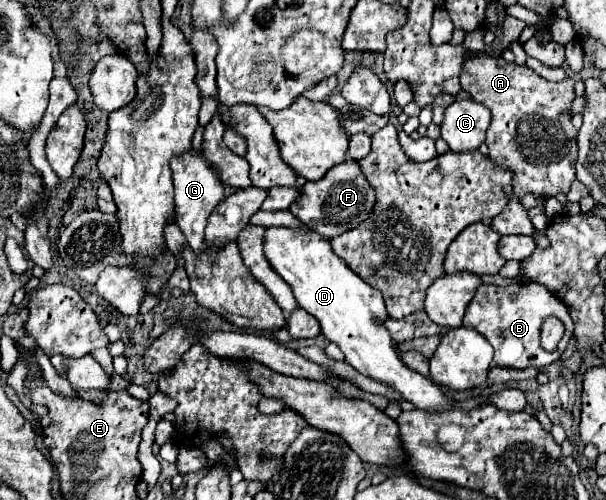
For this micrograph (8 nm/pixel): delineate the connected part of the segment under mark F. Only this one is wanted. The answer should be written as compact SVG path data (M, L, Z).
M348 160L336 168L330 168L330 172L324 174L324 178L320 178L318 182L306 182L306 186L302 188L302 196L296 200L296 204L290 206L290 212L314 232L332 239L352 228L354 222L366 220L372 214L372 206L372 186L362 176L360 166L354 160Z

